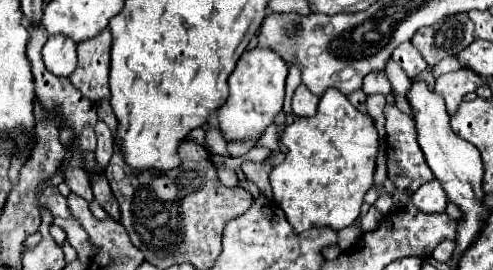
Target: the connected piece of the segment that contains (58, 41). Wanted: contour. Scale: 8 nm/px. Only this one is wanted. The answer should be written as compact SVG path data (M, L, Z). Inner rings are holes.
M51 35L43 47L43 61L45 67L59 77L69 77L73 69L77 67L77 57L75 57L75 47L73 39L67 35Z

